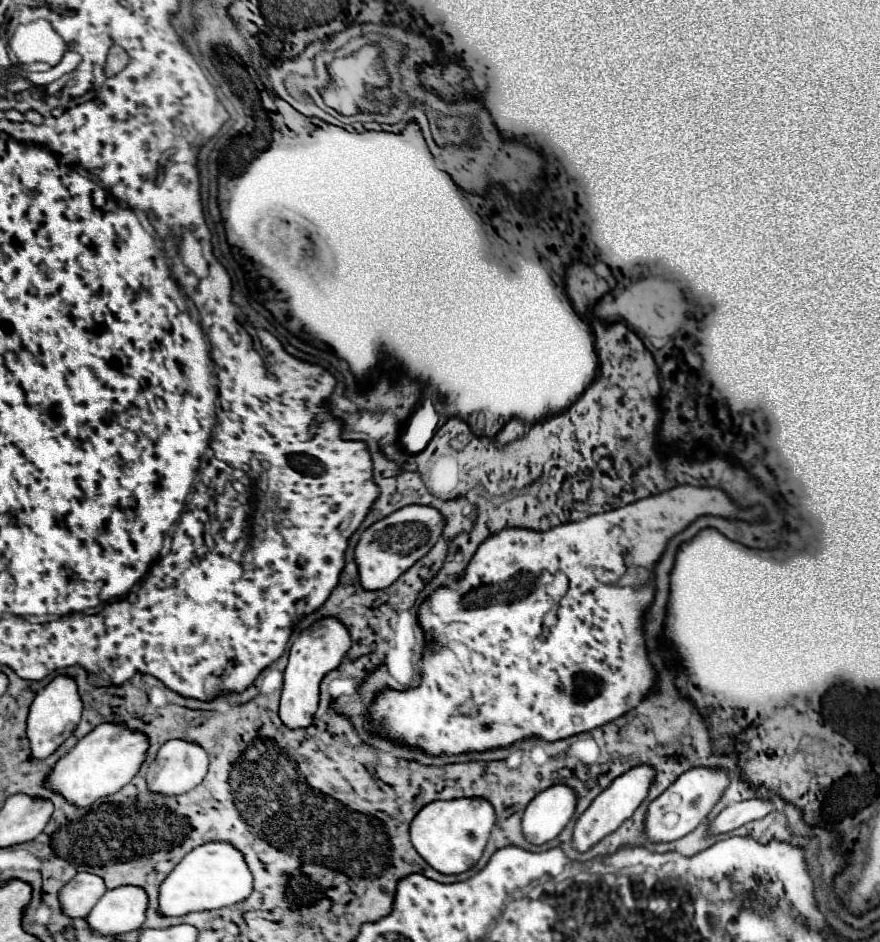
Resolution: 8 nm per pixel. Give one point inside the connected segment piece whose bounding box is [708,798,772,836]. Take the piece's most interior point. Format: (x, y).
(736, 815)

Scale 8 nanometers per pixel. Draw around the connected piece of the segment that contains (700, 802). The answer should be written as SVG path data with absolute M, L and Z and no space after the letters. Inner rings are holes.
M692 768L684 772L668 790L664 790L650 806L646 812L644 820L644 836L658 844L658 842L674 842L686 834L690 834L702 820L708 816L716 800L722 796L724 788L728 786L728 774L718 768Z

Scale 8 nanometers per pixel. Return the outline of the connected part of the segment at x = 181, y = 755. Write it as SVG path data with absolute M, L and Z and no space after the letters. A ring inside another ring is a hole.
M170 740L158 750L154 762L148 766L146 786L152 794L180 796L190 792L194 786L198 786L204 780L206 770L208 770L208 754L200 746L186 740Z

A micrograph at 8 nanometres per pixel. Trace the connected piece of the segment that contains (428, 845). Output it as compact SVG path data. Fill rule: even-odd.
M436 800L424 806L410 824L410 838L416 852L440 874L462 874L482 856L494 826L494 812L488 800Z

